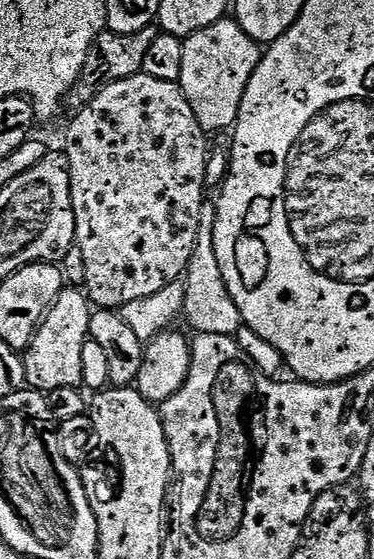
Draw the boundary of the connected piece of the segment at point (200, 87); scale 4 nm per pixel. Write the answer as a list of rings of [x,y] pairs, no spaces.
[[[234,18],[218,20],[213,26],[186,37],[183,45],[185,46],[185,62],[181,66],[181,78],[177,83],[182,88],[189,106],[193,106],[193,114],[197,122],[211,134],[221,131],[222,128],[234,129],[239,118],[239,107],[243,101],[243,95],[261,59],[260,45],[255,43],[255,40]]]

